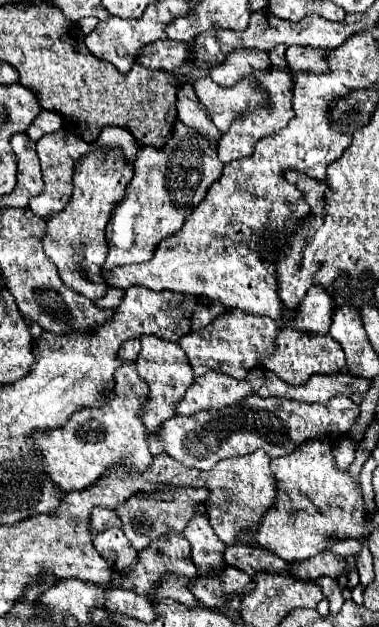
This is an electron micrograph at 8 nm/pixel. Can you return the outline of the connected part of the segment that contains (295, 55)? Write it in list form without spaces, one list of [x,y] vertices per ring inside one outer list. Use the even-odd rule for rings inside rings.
[[[289,47],[287,53],[289,77],[297,75],[297,71],[325,71],[329,63],[325,63],[325,49],[309,49],[309,47]]]

